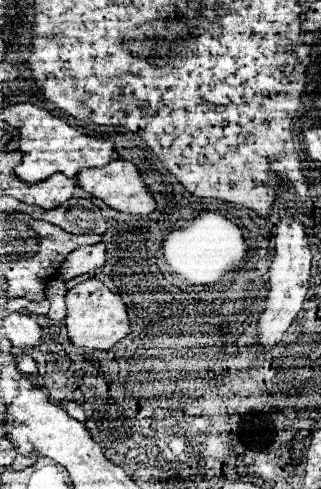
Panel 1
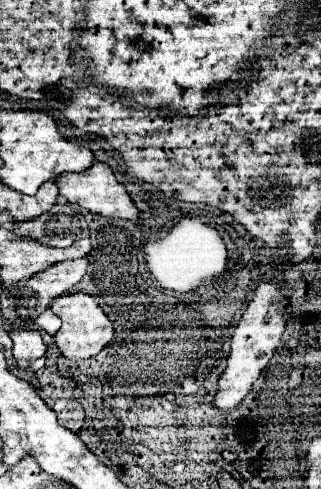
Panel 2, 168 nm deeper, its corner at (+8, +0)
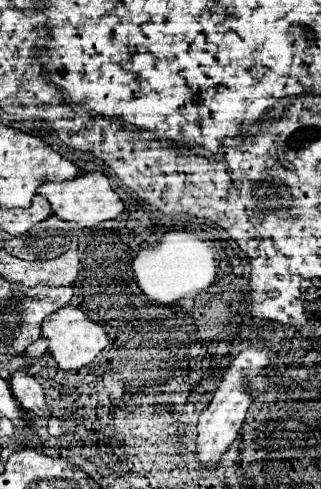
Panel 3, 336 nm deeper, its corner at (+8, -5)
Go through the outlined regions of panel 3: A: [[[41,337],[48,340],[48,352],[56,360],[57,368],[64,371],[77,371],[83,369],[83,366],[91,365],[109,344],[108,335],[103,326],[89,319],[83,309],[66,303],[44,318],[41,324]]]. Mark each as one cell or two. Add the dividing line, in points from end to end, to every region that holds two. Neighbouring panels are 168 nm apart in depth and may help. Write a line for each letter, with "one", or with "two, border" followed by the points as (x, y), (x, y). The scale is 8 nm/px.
A: one

